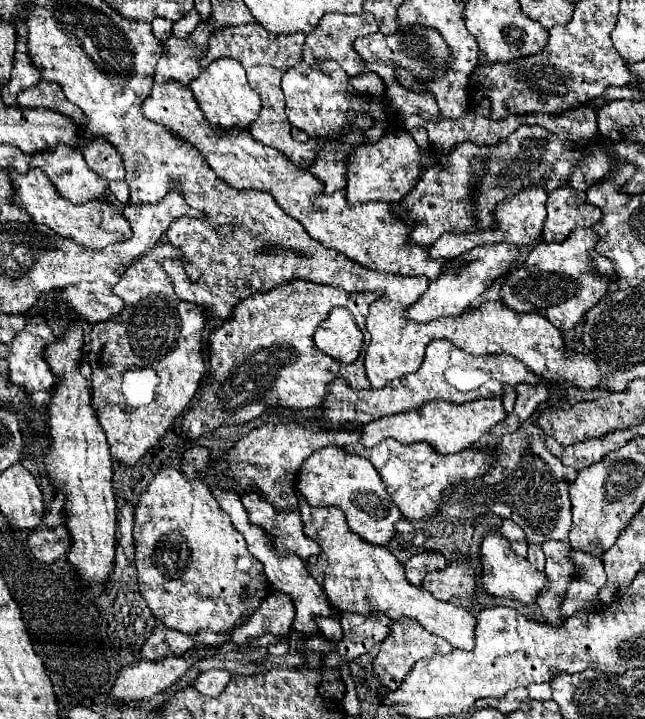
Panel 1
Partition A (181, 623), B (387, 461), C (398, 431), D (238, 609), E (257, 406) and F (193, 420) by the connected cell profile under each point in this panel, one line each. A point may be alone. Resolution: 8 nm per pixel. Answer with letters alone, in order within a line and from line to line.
A D
B
C
E F

